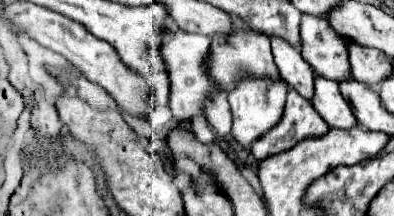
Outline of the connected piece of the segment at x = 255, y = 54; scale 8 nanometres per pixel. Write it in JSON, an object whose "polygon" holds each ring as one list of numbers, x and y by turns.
{"polygon":[[232,16,232,20,234,20,234,28,238,28,238,36,234,36,234,40,218,40,218,36,214,36,214,40,212,40,210,64,208,64,210,78,216,80,222,88,226,88,226,92,230,92,240,80,244,80,248,76,250,78,282,80,278,74,278,68,272,60,270,38,262,36,260,32,252,32,250,26,246,24,246,20,238,20,236,16]]}

